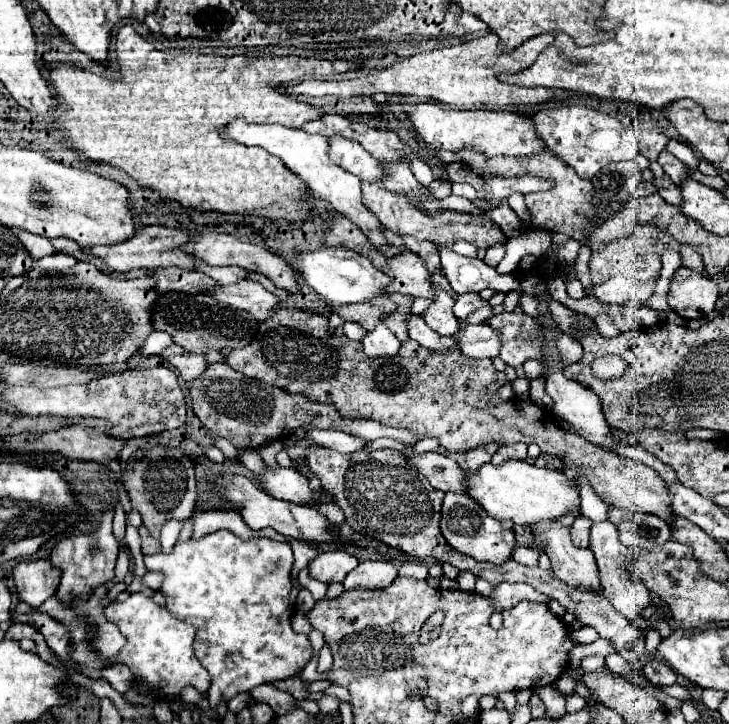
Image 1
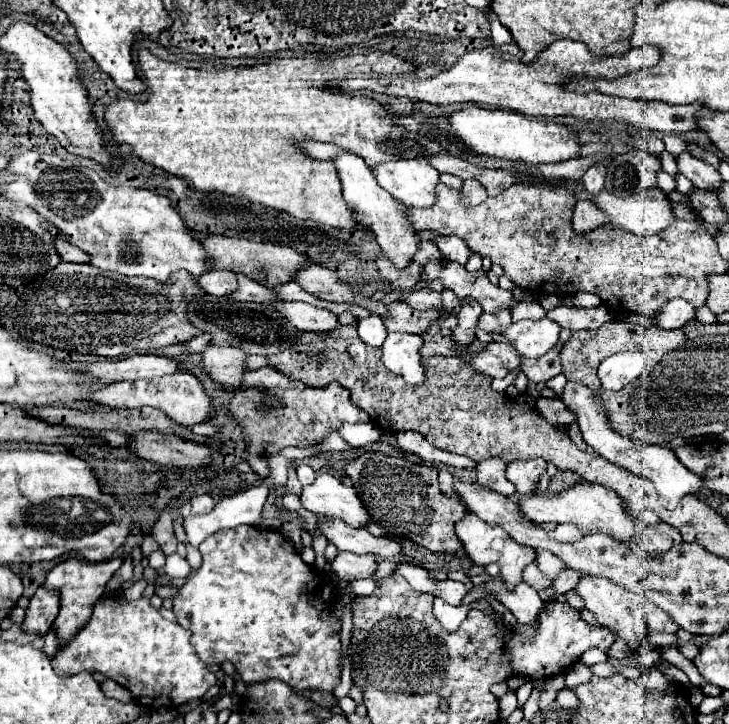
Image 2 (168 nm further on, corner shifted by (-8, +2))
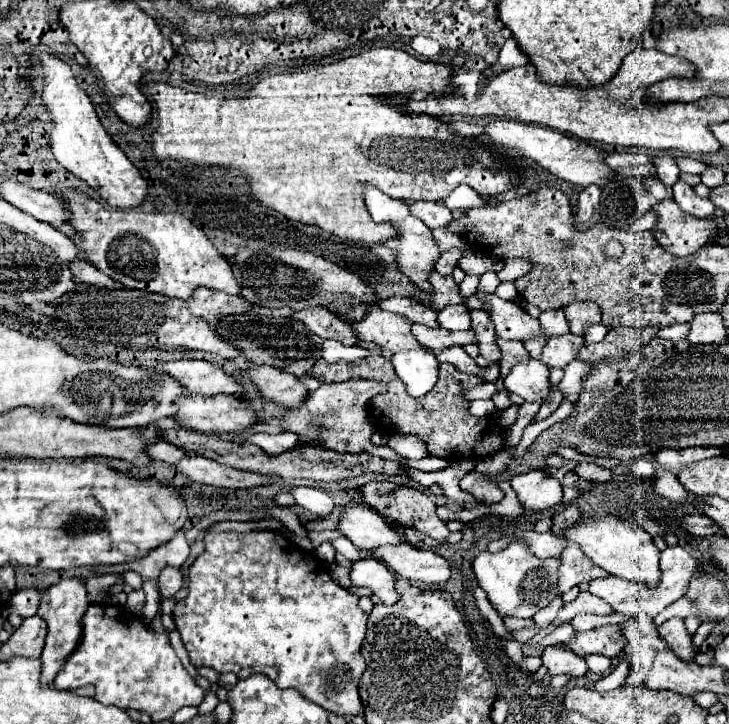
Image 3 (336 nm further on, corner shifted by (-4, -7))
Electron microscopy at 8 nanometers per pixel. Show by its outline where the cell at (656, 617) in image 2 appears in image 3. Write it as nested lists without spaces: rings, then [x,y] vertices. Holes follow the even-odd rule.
[[[670,618],[658,626],[660,638],[668,644],[668,648],[684,662],[694,662],[700,650],[692,644],[692,636],[688,634],[682,618]]]

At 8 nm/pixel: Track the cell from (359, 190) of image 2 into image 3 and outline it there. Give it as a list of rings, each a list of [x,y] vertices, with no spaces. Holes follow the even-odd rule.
[[[368,186],[366,188],[366,206],[368,206],[368,212],[372,216],[374,222],[392,222],[394,228],[398,228],[400,236],[394,238],[394,252],[396,252],[396,262],[400,266],[400,270],[424,292],[428,292],[432,286],[428,282],[428,274],[434,270],[434,264],[436,260],[440,258],[440,248],[432,236],[432,230],[428,226],[424,226],[424,222],[420,222],[410,210],[408,206],[402,202],[402,200],[394,200],[390,198],[388,194],[376,190],[374,186]]]

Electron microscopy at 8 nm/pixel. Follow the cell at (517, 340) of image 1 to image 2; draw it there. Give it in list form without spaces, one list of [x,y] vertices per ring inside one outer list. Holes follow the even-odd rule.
[[[552,347],[544,357],[540,359],[522,359],[520,369],[528,375],[528,379],[540,383],[540,381],[548,381],[554,375],[562,373],[562,365],[560,365],[560,357],[558,357],[558,349]]]

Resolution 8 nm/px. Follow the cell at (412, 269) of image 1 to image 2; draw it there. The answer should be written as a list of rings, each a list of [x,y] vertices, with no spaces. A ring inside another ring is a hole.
[[[430,259],[424,265],[420,281],[428,285],[436,279],[440,279],[444,289],[454,291],[458,299],[474,297],[486,313],[496,313],[502,307],[512,309],[516,305],[512,293],[492,285],[482,271],[468,273],[460,263],[450,259]]]

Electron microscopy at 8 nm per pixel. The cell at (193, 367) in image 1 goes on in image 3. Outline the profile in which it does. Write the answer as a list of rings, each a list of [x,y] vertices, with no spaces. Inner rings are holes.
[[[254,366],[246,370],[246,374],[256,382],[266,400],[272,400],[292,410],[300,408],[310,394],[310,390],[300,382],[300,378],[284,370],[276,370],[270,366]]]

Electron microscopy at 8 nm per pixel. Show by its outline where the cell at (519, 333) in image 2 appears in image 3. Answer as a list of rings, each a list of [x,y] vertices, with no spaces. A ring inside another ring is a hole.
[[[564,334],[564,336],[552,336],[548,338],[544,350],[542,350],[542,362],[550,368],[566,368],[572,360],[576,360],[578,350],[586,344],[582,336],[576,334]]]

